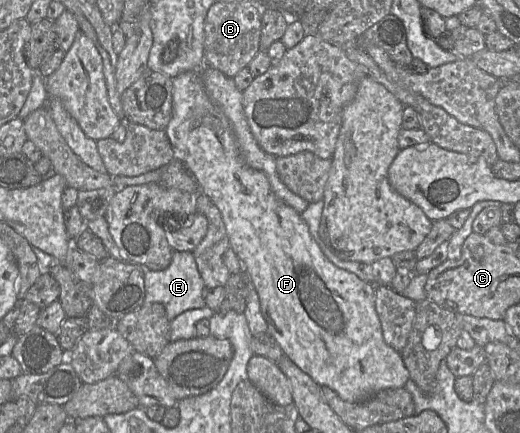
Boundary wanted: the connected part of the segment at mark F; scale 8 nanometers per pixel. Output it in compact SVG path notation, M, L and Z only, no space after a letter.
M186 71L172 78L173 84L173 112L165 133L173 148L175 158L181 161L197 181L200 192L207 195L216 205L229 238L229 245L242 262L244 270L250 275L259 296L261 312L267 323L267 333L275 338L283 353L303 372L308 374L318 385L331 388L338 396L349 403L361 403L383 389L396 389L405 387L409 379L409 372L405 367L401 353L395 351L384 341L381 323L375 308L375 285L363 281L354 273L341 269L330 262L321 251L319 245L309 232L308 225L295 209L276 197L271 189L266 175L249 167L240 154L231 123L221 109L213 103L206 92L201 79L201 72Z

